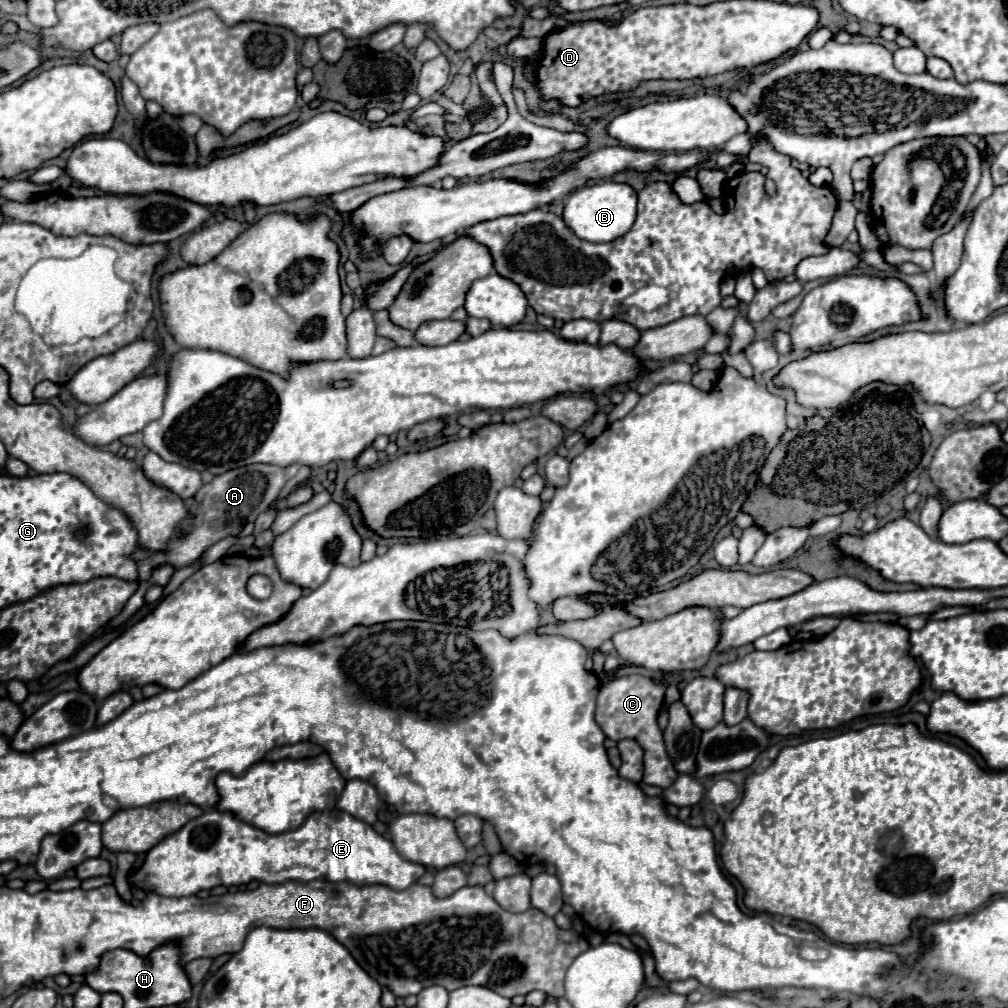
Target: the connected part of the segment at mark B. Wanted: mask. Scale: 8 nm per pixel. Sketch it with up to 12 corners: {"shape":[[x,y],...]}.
{"shape":[[582,187],[562,217],[584,241],[614,241],[636,221],[636,191]]}

